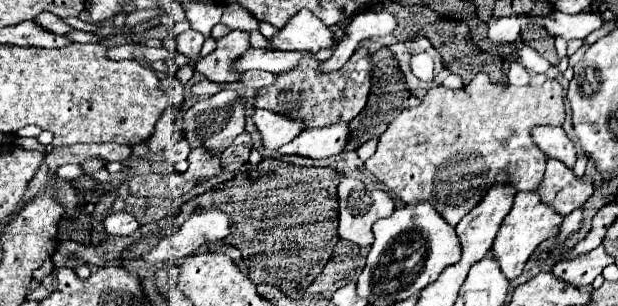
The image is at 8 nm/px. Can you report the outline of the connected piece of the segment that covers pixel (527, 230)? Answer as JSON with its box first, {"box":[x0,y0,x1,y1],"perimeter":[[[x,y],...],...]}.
{"box":[491,191,563,281],"perimeter":[[[521,191],[521,193],[517,193],[517,197],[513,199],[513,207],[507,213],[507,217],[505,217],[505,221],[501,225],[501,231],[495,237],[493,249],[491,249],[493,259],[499,263],[501,271],[505,273],[505,277],[509,281],[513,281],[513,279],[517,279],[521,275],[525,261],[529,259],[529,255],[535,251],[535,247],[541,241],[549,239],[551,235],[557,235],[557,229],[559,229],[561,221],[563,221],[563,217],[557,211],[553,211],[549,205],[543,203],[539,199],[537,191],[531,191],[531,193]]]}

